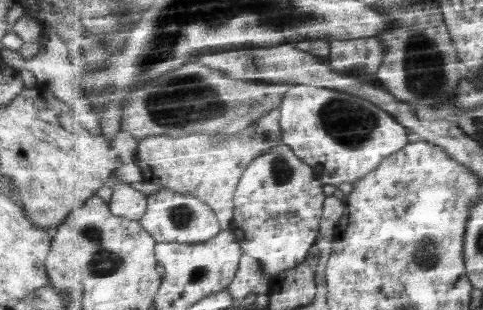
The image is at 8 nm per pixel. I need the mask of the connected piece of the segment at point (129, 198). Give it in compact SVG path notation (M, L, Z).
M117 181L115 196L110 205L113 213L140 221L149 212L149 198L150 195L135 190L129 183Z

